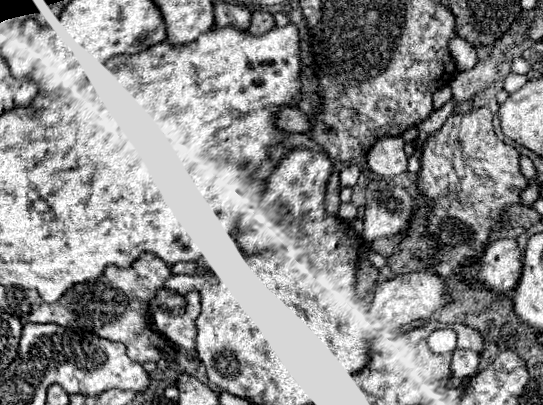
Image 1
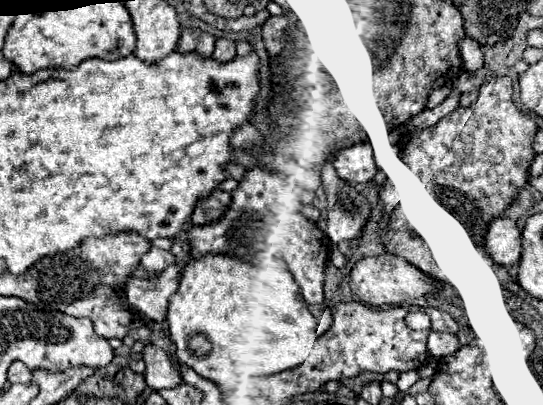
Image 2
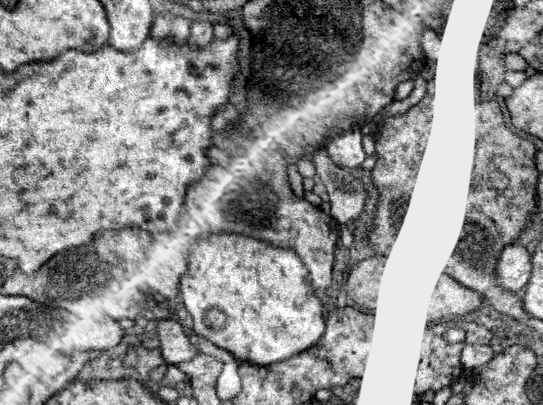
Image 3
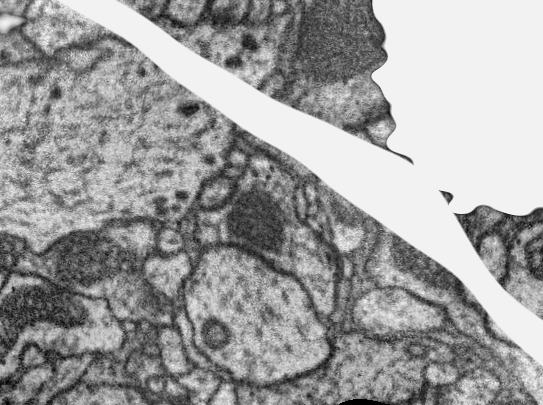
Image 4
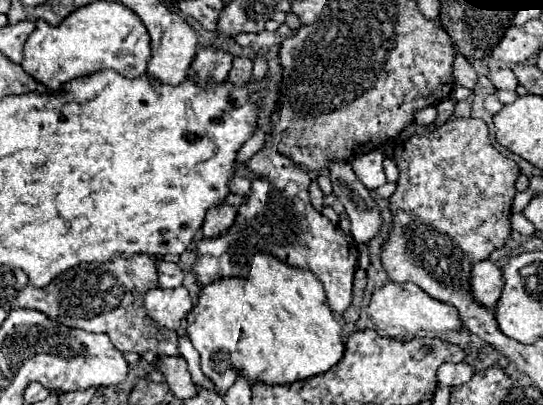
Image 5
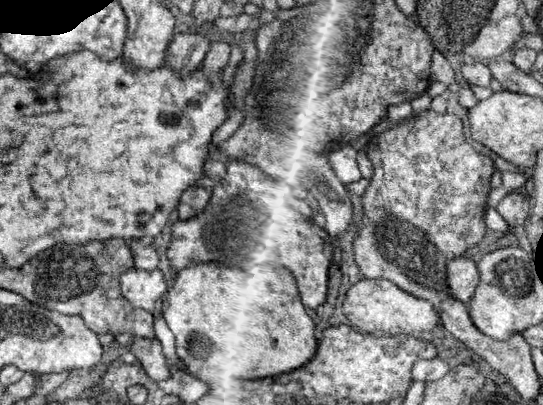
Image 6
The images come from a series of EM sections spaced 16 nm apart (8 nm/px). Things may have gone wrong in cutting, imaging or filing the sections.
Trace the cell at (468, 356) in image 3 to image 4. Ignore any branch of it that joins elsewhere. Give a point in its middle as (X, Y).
(437, 375)

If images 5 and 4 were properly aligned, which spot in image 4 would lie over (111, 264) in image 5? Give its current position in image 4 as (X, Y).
(109, 232)

